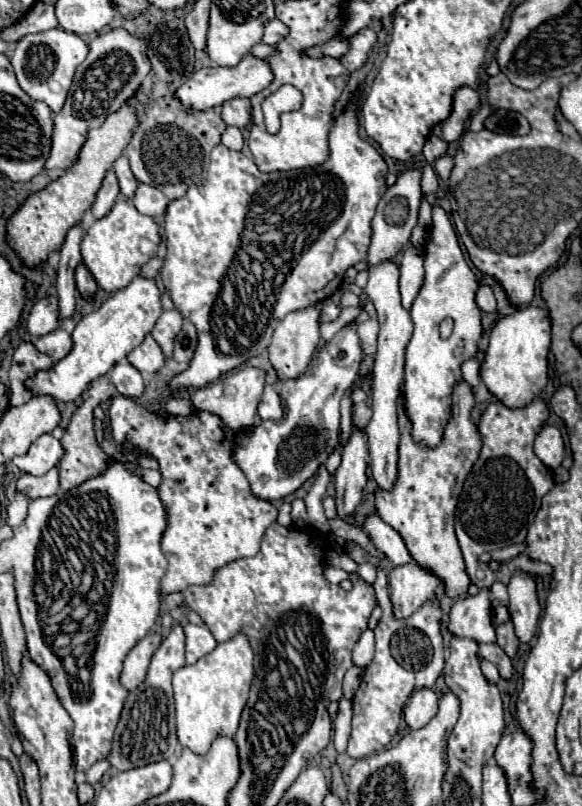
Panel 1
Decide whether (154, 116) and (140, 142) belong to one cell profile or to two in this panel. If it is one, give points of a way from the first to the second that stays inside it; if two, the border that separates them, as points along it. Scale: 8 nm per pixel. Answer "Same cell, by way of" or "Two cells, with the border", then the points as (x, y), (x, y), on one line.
Same cell, by way of (141, 129)

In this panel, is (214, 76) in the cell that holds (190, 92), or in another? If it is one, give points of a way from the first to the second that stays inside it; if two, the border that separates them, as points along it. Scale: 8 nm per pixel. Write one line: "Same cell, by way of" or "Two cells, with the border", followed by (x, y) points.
Same cell, by way of (192, 93)

